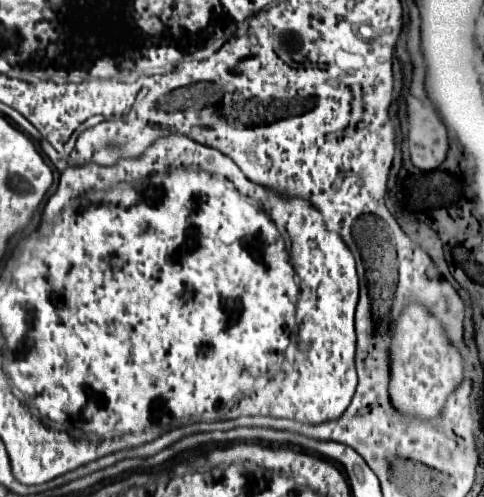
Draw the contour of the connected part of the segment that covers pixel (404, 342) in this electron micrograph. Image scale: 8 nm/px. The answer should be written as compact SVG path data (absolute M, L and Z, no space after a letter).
M414 303L404 309L392 339L392 379L390 395L398 411L416 417L436 417L446 397L462 381L462 357L452 347L440 327L440 321L428 315L424 307Z

